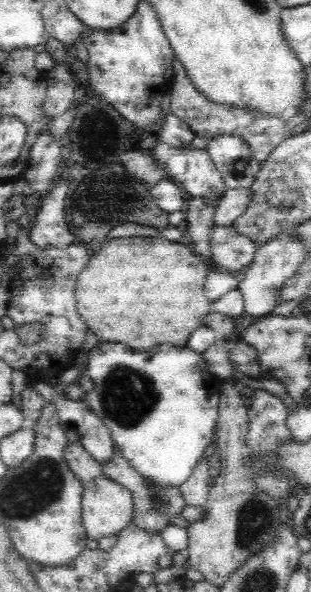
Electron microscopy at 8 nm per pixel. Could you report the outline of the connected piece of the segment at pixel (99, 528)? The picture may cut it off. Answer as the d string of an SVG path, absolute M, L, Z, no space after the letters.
M105 476L85 484L82 517L87 536L100 540L104 536L119 535L132 520L134 501L132 493L122 485L111 481Z

